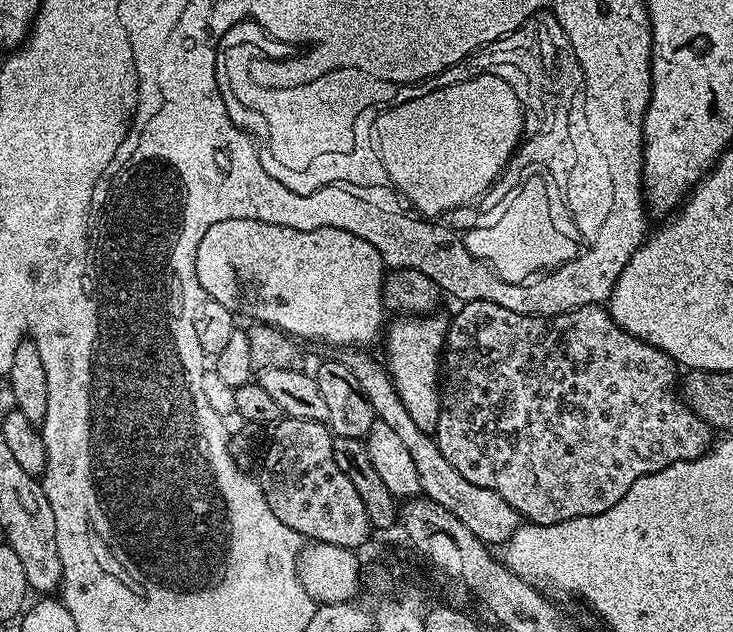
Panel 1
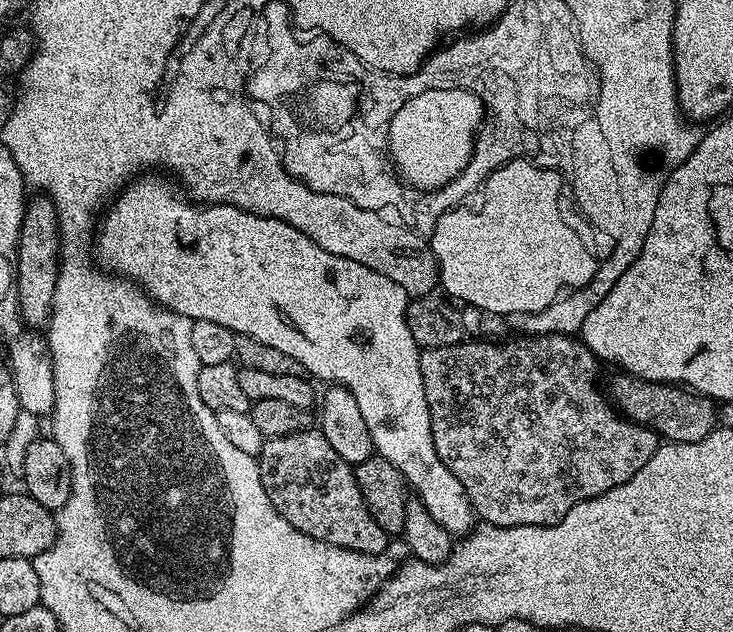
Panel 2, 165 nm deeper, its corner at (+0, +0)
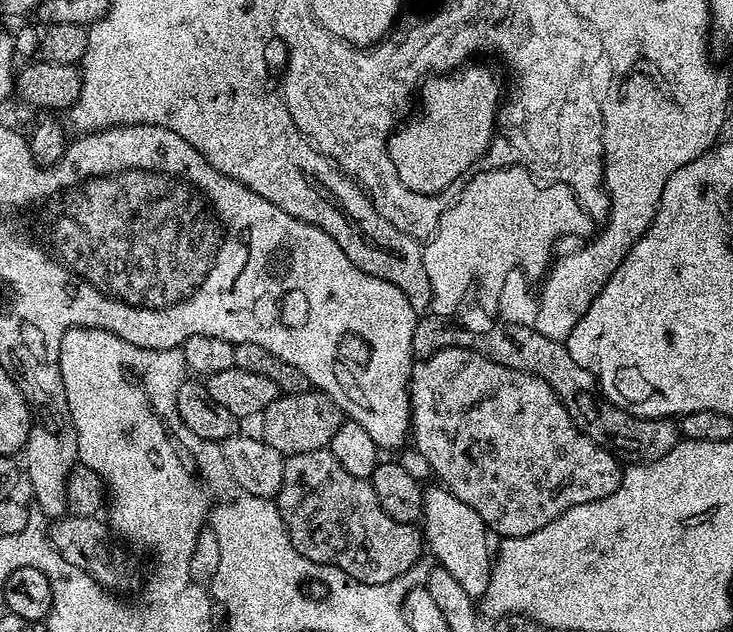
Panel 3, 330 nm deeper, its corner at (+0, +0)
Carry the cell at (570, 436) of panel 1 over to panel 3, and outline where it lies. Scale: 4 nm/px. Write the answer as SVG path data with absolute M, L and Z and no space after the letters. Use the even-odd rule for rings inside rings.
M447 348L441 352L436 352L427 360L415 361L411 366L413 367L412 377L406 380L406 399L412 408L411 443L429 462L435 479L440 479L437 481L441 485L446 486L448 491L453 492L459 500L466 502L466 506L470 506L470 510L477 512L495 535L497 532L497 537L507 538L534 534L534 530L542 530L542 526L546 526L566 510L570 510L574 506L582 506L586 502L601 500L614 494L614 490L618 490L622 464L619 464L612 457L613 453L609 449L594 443L590 437L577 430L570 414L566 414L566 406L562 406L562 402L556 397L554 390L546 382L542 382L542 378L532 376L517 368L502 366L478 352L473 352L470 348Z

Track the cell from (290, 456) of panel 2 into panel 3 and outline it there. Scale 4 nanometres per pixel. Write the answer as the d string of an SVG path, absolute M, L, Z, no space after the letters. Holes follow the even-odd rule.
M328 448L294 454L285 459L280 491L276 493L274 503L298 554L315 564L334 566L359 584L381 584L404 576L420 561L426 548L421 529L416 524L394 522L394 518L382 510L378 494L374 494L371 483L362 478L354 478L354 474L346 474L338 458L334 458Z

